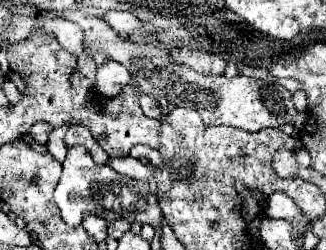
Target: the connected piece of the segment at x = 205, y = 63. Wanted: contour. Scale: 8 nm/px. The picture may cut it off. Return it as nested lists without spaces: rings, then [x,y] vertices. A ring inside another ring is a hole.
[[[177,46],[169,50],[169,56],[177,60],[179,64],[185,64],[201,74],[223,74],[225,70],[225,60],[219,56],[207,52],[207,50],[197,50],[197,48],[187,48],[187,46]]]

